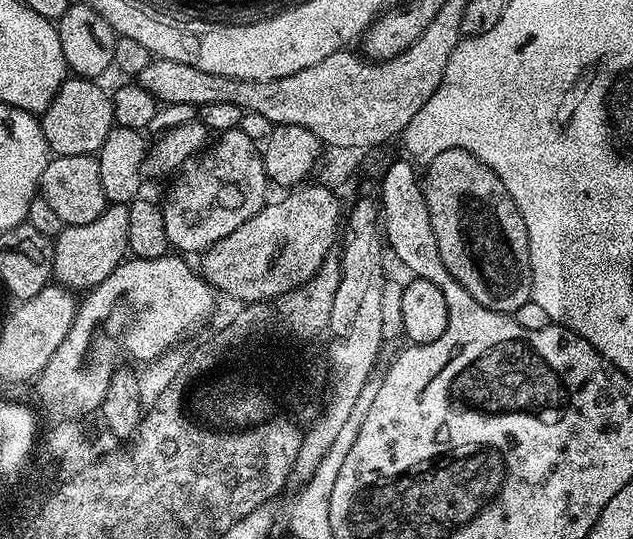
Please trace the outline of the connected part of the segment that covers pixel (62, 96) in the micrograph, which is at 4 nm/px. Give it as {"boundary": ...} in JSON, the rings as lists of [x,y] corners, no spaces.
{"boundary":[[[72,75],[63,81],[53,102],[41,113],[41,123],[45,142],[55,156],[95,156],[105,138],[109,138],[109,130],[116,127],[111,92],[94,79]]]}

